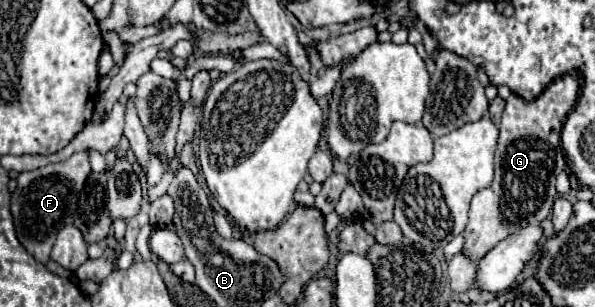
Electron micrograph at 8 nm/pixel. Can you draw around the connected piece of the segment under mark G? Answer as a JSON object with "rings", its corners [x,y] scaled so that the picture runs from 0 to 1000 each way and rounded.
{"rings":[[[948,244],[891,336],[864,303],[850,322],[837,479],[830,492],[830,590],[820,616],[797,629],[790,661],[790,720],[780,746],[780,805],[797,850],[813,837],[857,759],[884,733],[904,733],[924,700],[931,642],[938,642],[931,609],[934,570],[951,544],[941,420],[955,362],[968,336],[971,290],[968,244]]]}

